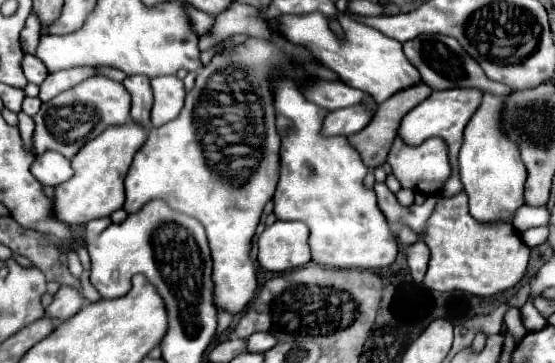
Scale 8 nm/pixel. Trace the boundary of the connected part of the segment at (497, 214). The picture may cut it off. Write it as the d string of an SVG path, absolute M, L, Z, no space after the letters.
M484 92L484 100L478 112L472 116L464 130L464 142L460 148L460 178L470 200L470 216L482 224L512 224L516 210L522 206L526 168L520 160L518 146L504 136L502 128L498 128L502 104L504 96Z

